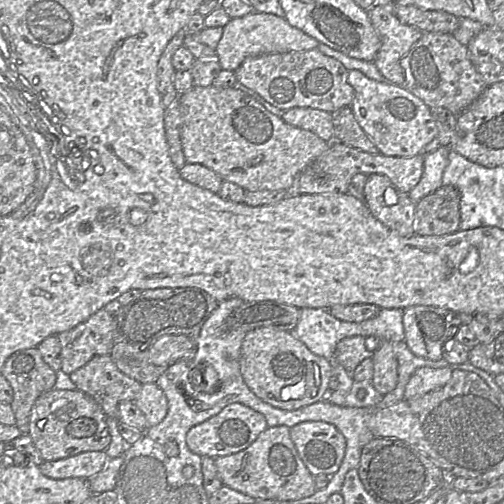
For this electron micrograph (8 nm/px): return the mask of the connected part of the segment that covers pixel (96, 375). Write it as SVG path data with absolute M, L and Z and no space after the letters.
M109 355L95 356L84 366L69 375L79 390L94 399L107 417L118 419L118 407L123 401L135 401L142 385L123 374Z

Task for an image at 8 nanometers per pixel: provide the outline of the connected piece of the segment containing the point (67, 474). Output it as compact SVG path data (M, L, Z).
M105 451L83 452L61 460L43 462L39 470L51 479L90 479L106 466L108 460Z

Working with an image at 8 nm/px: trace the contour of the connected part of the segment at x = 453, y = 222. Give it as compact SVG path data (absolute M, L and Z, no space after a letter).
M442 185L416 203L414 234L442 236L460 227L460 192L451 185Z

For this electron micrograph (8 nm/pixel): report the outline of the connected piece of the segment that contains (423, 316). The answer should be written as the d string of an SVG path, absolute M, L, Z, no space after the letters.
M416 305L404 309L403 326L409 349L430 360L443 358L446 341L465 323L463 317L448 309Z

